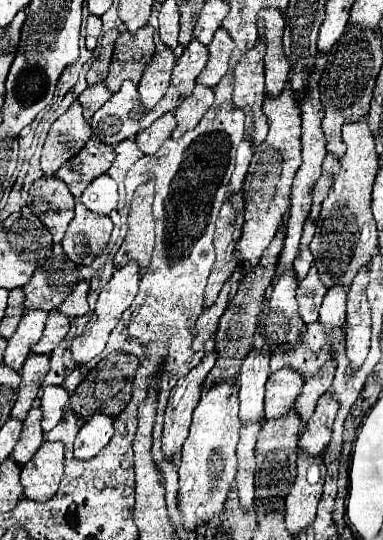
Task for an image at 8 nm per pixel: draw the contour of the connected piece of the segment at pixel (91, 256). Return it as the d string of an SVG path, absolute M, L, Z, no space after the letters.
M81 202L75 204L75 218L65 230L61 246L65 254L79 266L89 266L103 254L111 238L113 222L109 216L97 216L89 212Z

